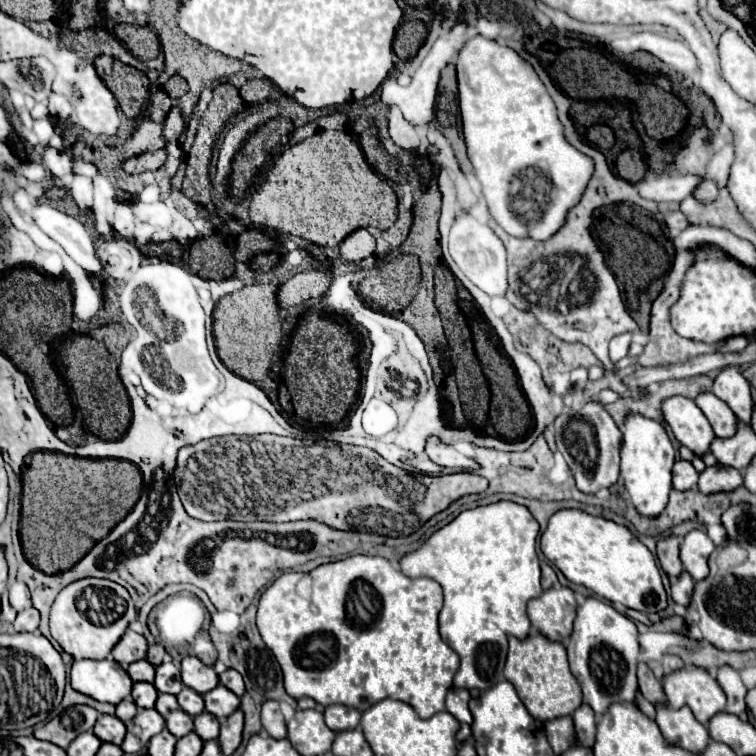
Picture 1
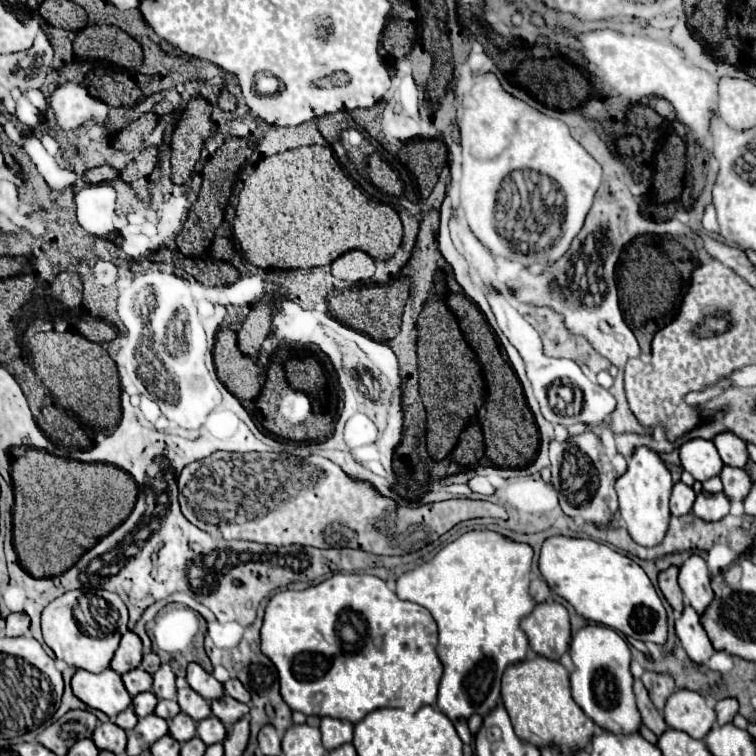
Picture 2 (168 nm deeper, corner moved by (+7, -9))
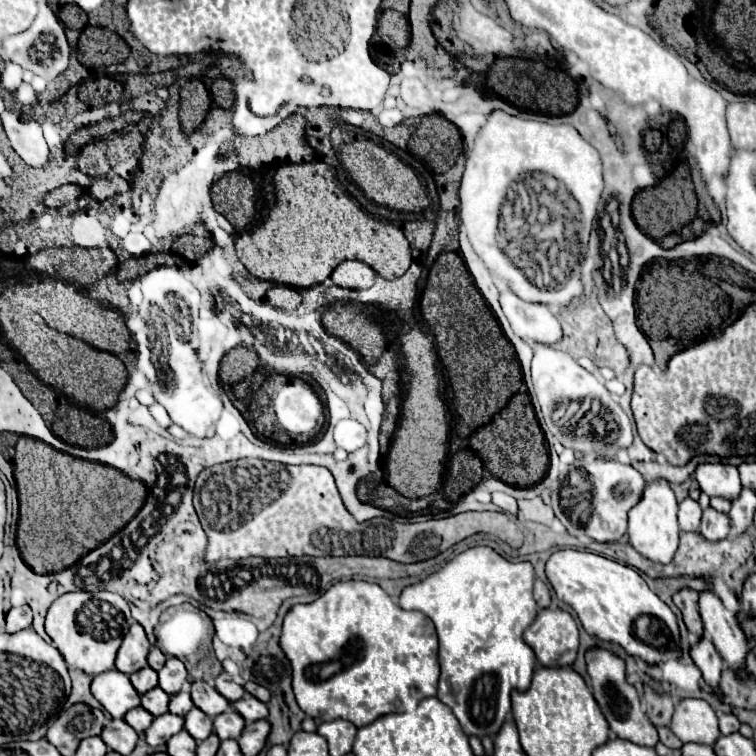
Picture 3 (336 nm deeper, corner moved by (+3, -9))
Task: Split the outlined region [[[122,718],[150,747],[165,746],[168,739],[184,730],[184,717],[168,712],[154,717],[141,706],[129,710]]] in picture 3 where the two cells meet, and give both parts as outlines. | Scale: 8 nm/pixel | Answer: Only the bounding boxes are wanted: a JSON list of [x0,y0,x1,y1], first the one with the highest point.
[[122,706,155,737],[141,713,184,747]]

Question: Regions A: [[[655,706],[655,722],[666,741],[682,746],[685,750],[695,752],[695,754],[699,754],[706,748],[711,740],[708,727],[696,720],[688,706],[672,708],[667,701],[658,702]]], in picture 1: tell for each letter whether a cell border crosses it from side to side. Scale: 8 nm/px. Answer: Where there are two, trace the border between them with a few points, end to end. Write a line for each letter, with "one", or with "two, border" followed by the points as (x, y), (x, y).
A: one

